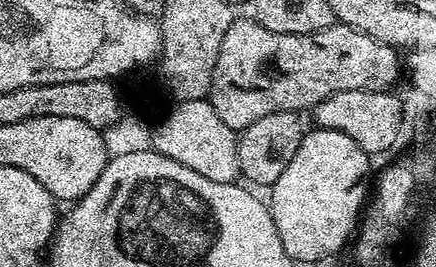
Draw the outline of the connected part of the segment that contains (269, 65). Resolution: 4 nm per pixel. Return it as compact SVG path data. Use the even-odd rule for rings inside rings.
M235 18L221 41L216 65L212 70L209 99L213 110L217 110L217 118L221 118L225 126L239 134L243 129L253 126L257 118L265 118L265 114L302 113L341 90L392 91L399 76L401 80L400 53L392 45L377 38L369 38L369 34L350 28L347 24L336 22L313 34L277 34L277 30L265 30L265 26L253 18Z

